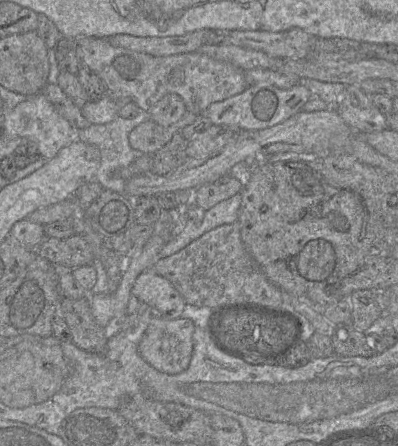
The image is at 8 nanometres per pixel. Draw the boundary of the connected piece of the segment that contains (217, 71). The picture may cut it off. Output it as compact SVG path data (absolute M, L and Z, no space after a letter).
M76 38L75 43L82 65L102 79L115 104L118 98L129 98L143 112L148 112L165 95L176 94L182 98L187 113L204 115L212 103L240 94L248 86L244 70L201 52L153 56L114 47L105 38Z

